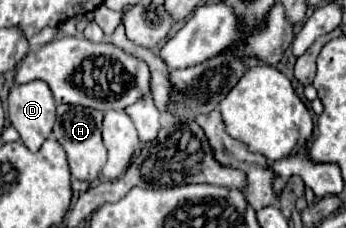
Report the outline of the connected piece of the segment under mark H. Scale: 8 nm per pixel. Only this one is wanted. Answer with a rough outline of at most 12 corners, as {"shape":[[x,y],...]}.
{"shape":[[59,105],[53,135],[71,175],[93,183],[107,161],[103,113]]}

